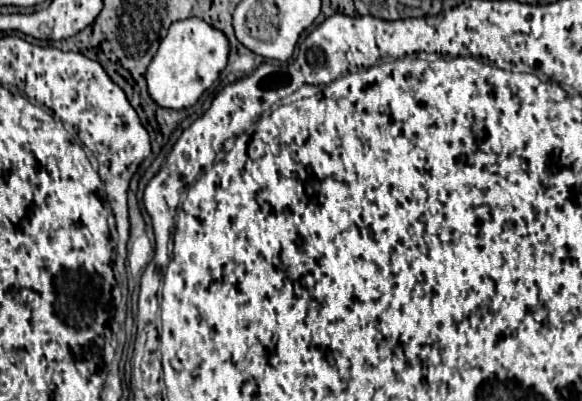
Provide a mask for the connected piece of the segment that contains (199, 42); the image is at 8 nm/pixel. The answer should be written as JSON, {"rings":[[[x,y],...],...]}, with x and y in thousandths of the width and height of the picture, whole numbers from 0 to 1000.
{"rings":[[[325,45],[297,55],[284,100],[253,170],[256,239],[277,264],[294,274],[314,274],[345,244],[345,234],[376,195],[390,160],[393,100],[383,80],[352,60],[345,45]]]}

